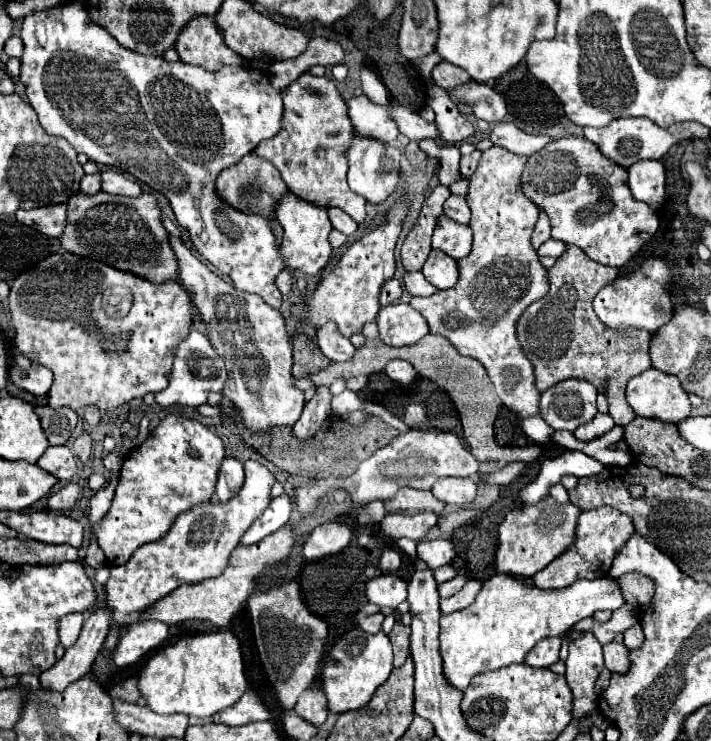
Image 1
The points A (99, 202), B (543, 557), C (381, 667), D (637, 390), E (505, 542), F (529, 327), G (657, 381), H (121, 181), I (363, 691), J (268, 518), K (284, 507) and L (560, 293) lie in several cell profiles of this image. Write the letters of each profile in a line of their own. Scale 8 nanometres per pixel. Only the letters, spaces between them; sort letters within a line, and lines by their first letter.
A
B E
C I
D G
F L
H
J K

